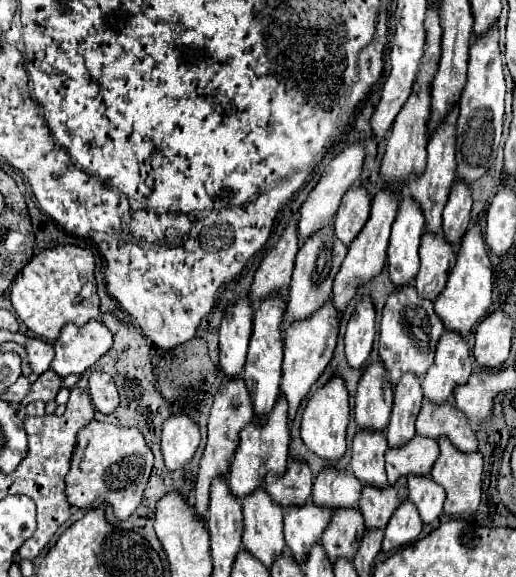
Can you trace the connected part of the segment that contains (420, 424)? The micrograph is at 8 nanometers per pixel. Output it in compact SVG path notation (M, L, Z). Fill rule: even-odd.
M423 398L419 416L415 420L415 428L417 434L435 440L447 436L453 442L453 446L461 448L461 452L477 450L477 438L475 432L471 430L469 418L451 402L433 404L429 398Z

